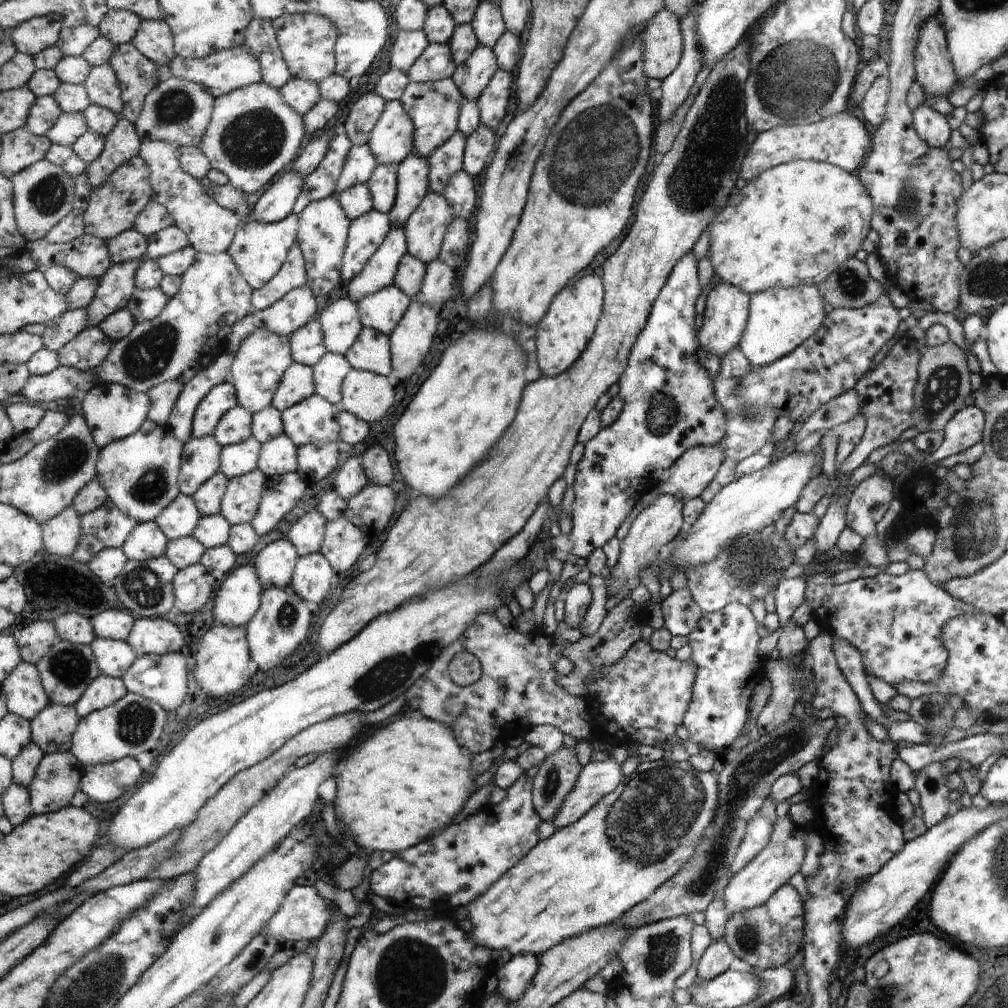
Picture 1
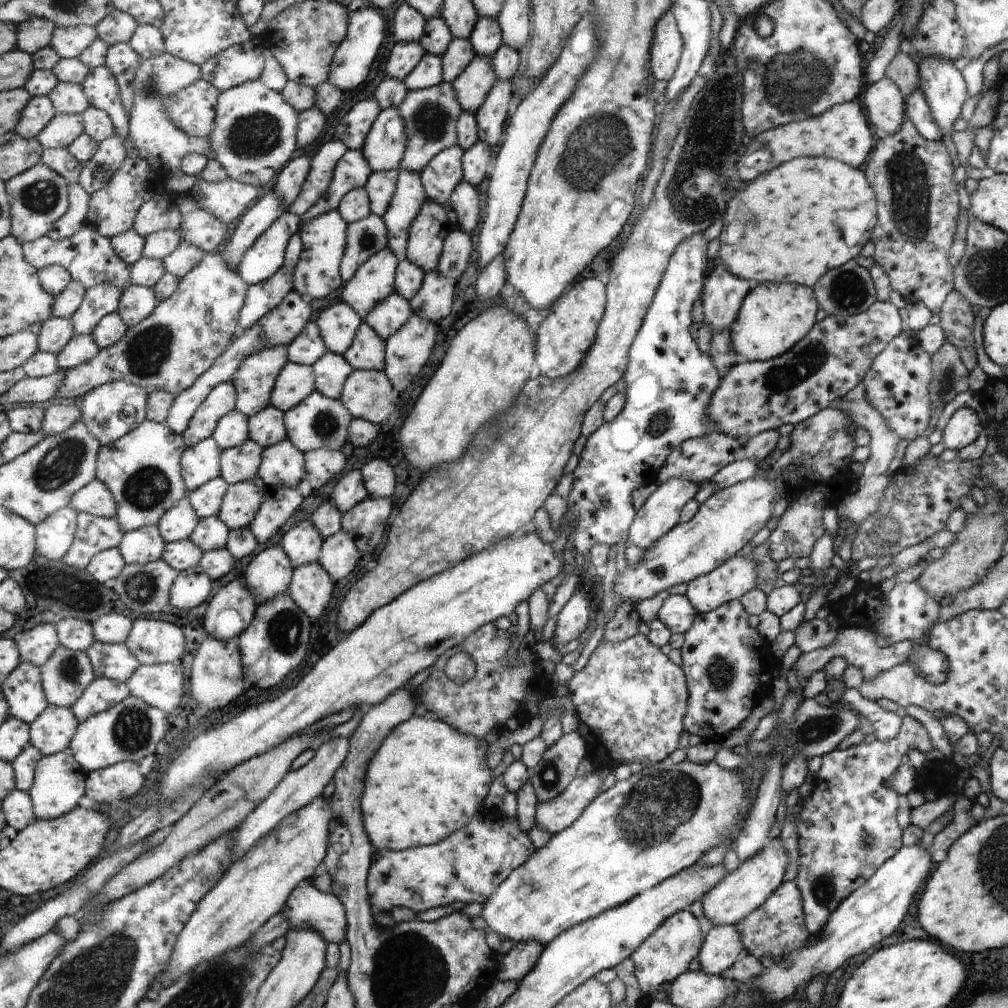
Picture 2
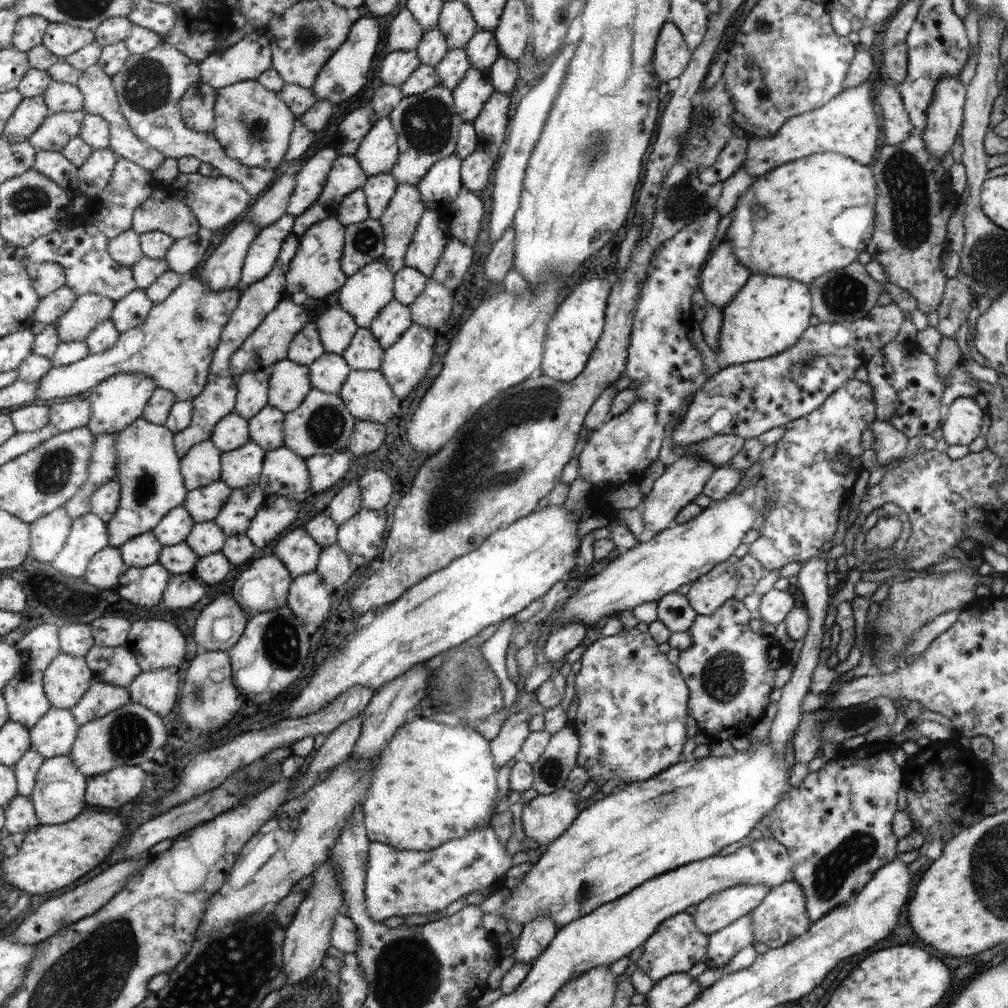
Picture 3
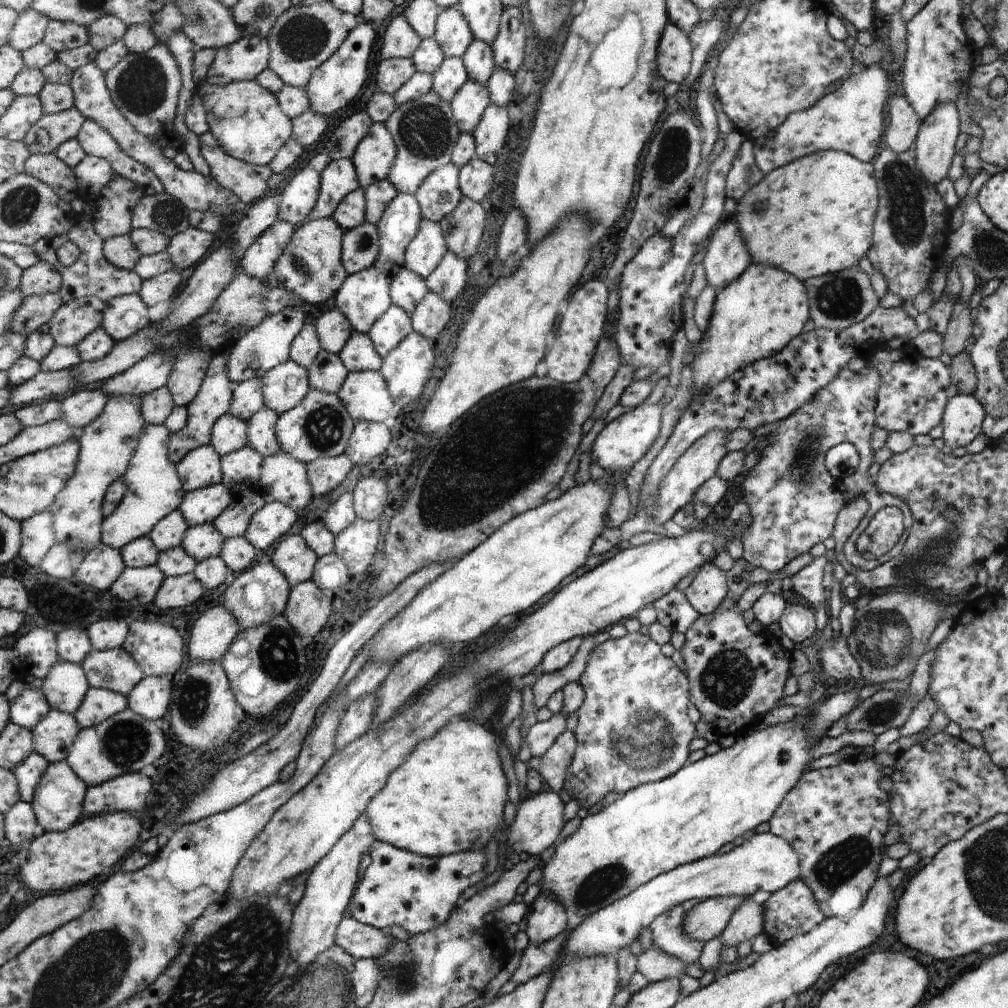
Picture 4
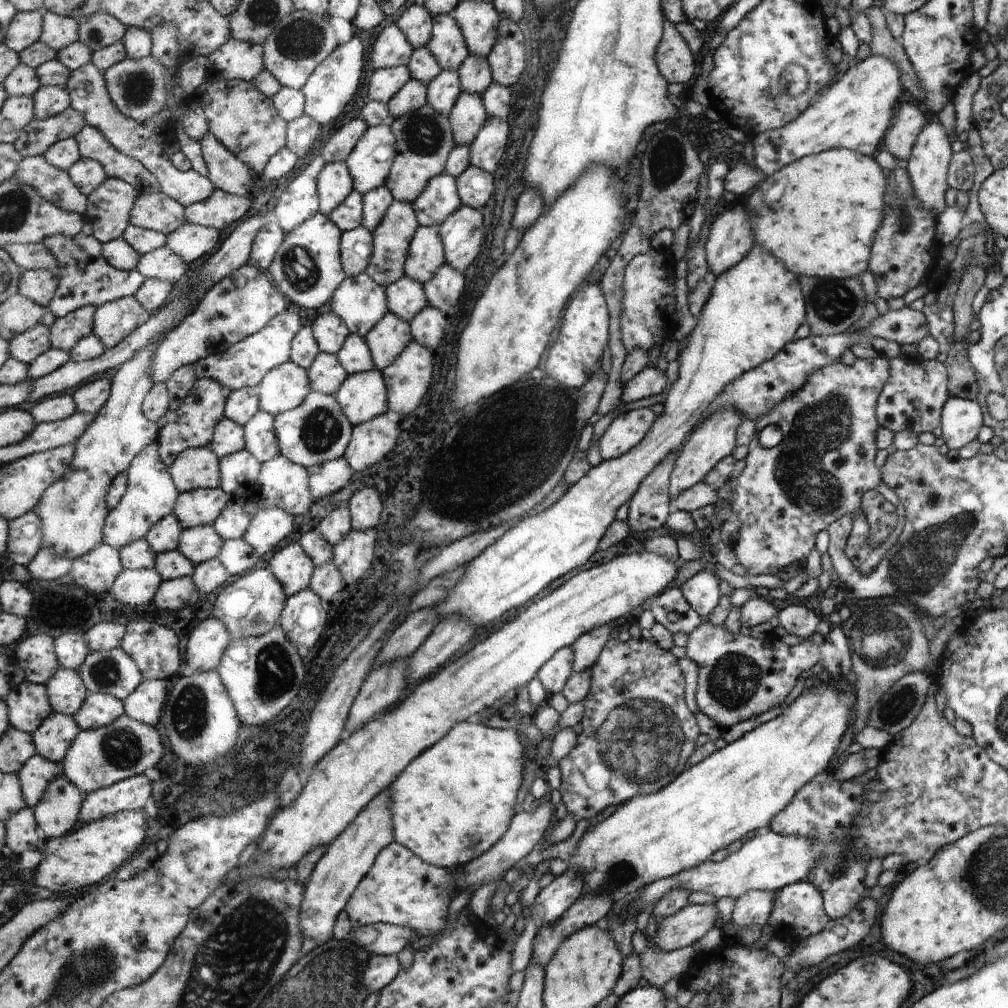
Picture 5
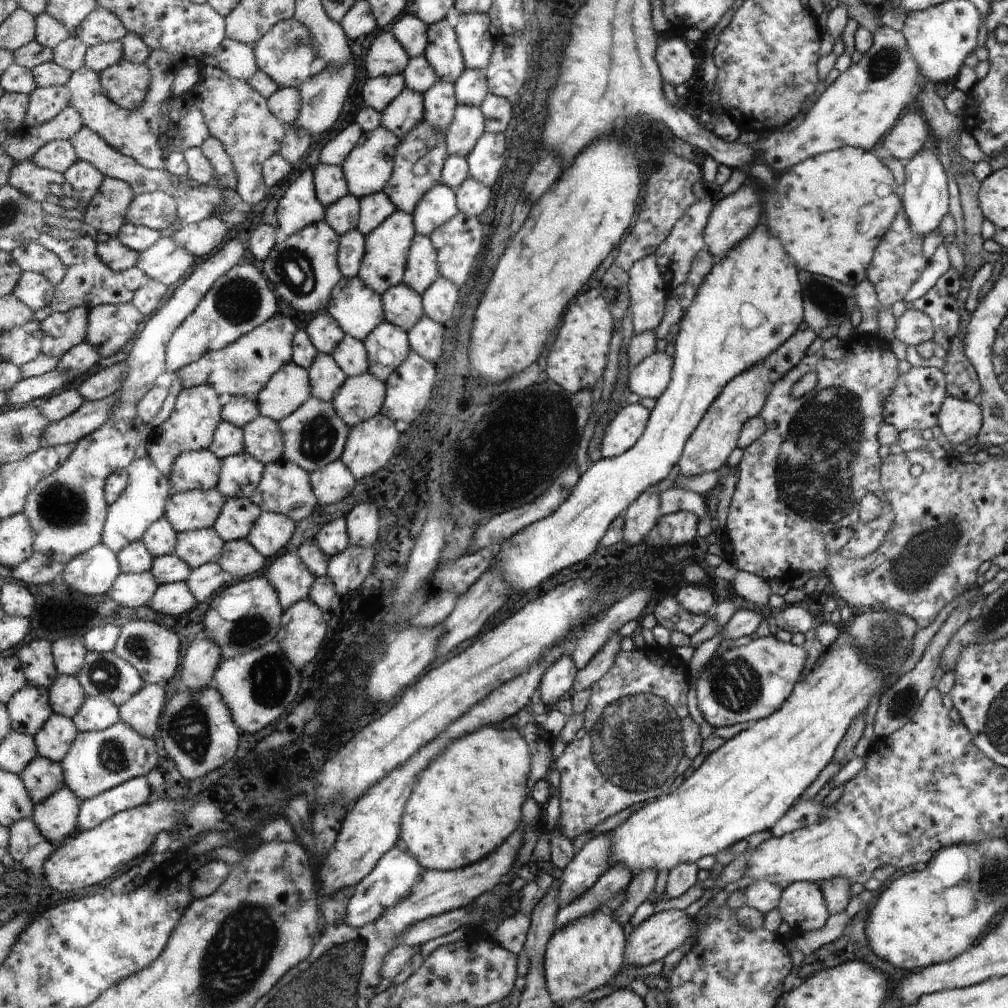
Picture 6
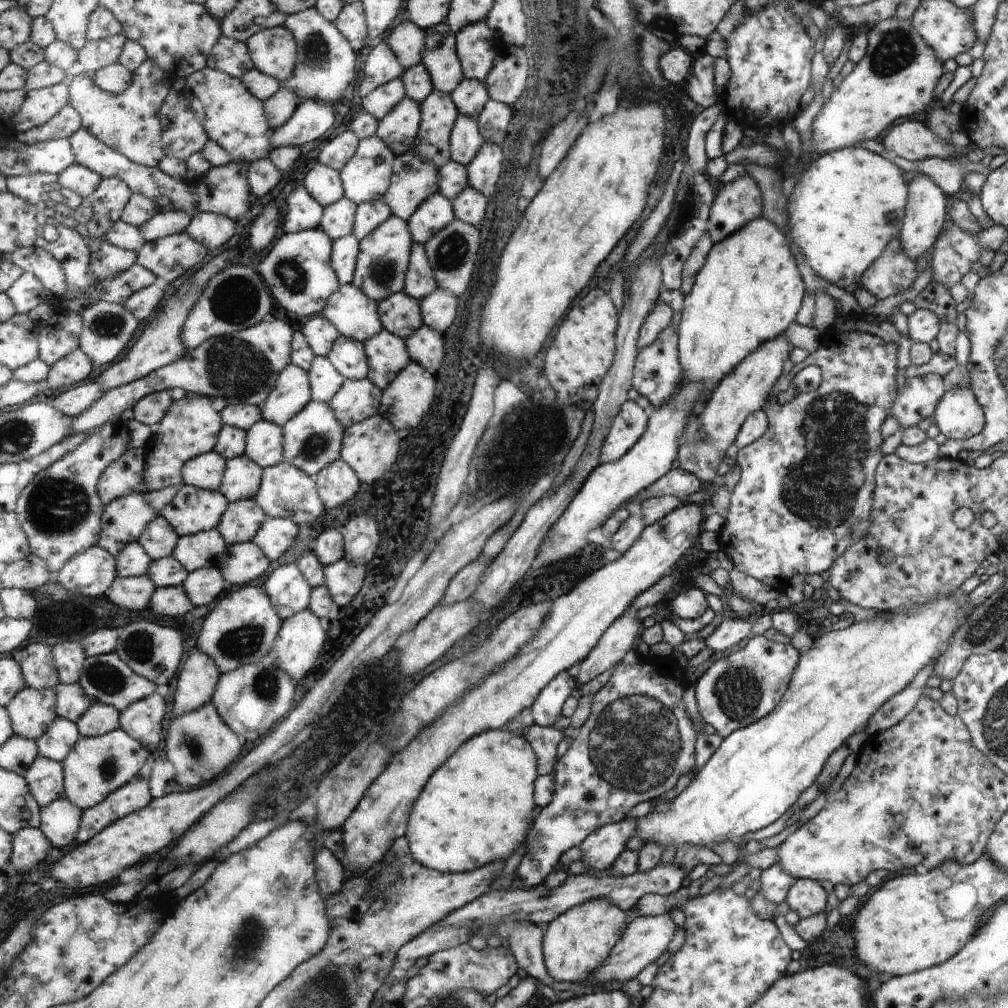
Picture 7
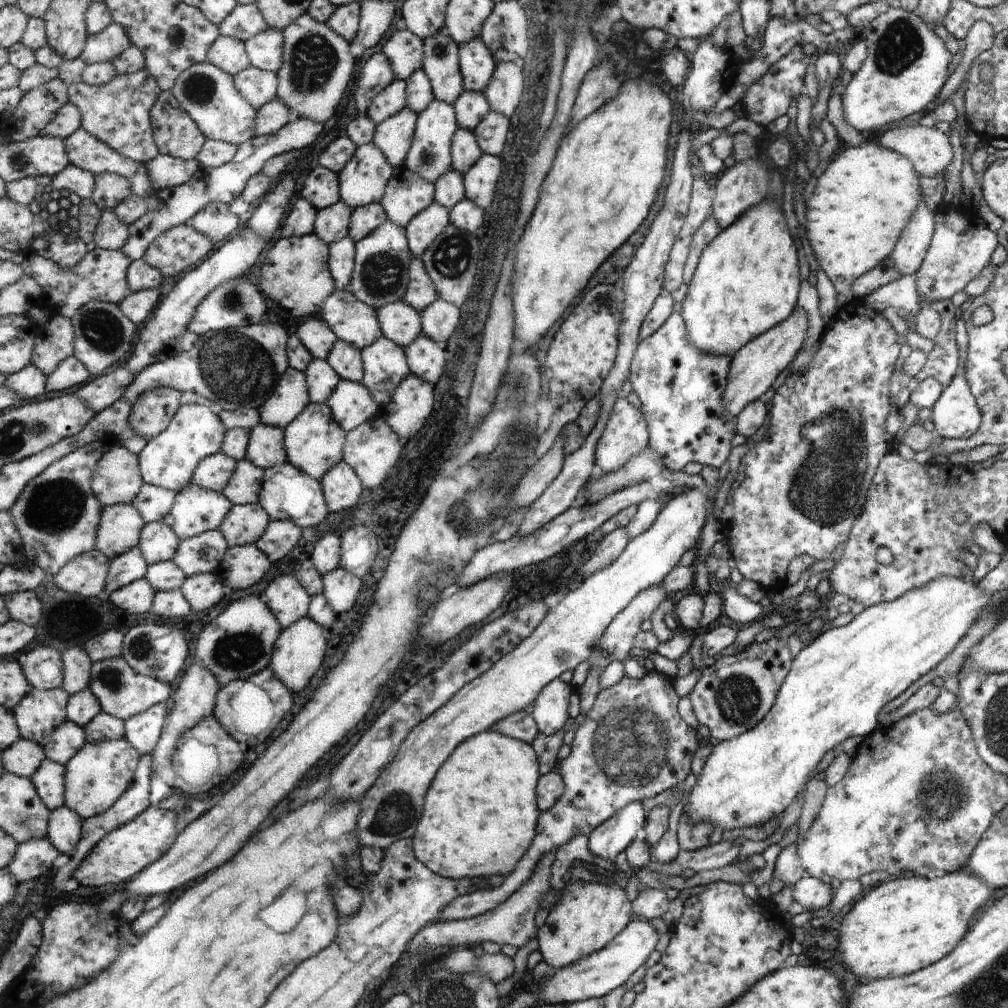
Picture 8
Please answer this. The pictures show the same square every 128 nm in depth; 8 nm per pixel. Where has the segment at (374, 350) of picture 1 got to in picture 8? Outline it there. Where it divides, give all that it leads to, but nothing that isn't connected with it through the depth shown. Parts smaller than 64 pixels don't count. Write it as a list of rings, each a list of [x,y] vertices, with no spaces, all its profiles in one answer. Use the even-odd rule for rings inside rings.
[[[340,340],[332,347],[328,364],[339,373],[341,380],[361,382],[364,376],[363,353],[361,349]]]

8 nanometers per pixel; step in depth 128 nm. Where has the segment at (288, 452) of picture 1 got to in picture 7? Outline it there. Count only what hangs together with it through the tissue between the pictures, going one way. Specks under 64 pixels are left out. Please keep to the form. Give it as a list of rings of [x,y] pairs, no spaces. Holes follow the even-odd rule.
[[[286,460],[264,468],[263,484],[254,499],[268,517],[290,519],[296,524],[312,522],[324,512],[323,500],[319,496],[314,478],[308,476],[303,470],[297,469],[295,465],[288,464]]]

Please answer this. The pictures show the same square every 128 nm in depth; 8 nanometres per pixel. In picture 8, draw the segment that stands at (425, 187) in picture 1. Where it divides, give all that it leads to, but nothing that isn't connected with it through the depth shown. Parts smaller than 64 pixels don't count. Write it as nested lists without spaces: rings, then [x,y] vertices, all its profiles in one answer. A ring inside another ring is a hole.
[[[387,220],[366,238],[356,243],[355,249],[354,272],[346,288],[368,306],[377,310],[386,304],[402,301],[409,283],[408,271],[413,257],[406,229]]]

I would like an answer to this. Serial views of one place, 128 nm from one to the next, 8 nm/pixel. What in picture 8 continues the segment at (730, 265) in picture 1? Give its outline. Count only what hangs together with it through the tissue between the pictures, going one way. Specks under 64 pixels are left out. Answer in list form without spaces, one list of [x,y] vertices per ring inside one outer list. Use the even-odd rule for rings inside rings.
[[[864,142],[858,147],[841,145],[826,165],[824,174],[817,177],[812,196],[806,200],[806,232],[818,266],[830,278],[837,292],[837,304],[841,306],[855,301],[852,288],[856,280],[892,255],[922,196],[912,162],[900,152],[874,142]]]

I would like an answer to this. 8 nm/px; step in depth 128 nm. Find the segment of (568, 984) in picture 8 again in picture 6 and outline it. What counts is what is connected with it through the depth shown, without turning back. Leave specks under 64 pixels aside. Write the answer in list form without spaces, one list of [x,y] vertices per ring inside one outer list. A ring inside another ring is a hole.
[[[684,909],[654,913],[632,930],[626,948],[628,964],[648,966],[656,960],[663,960],[692,936],[694,926],[694,918]]]

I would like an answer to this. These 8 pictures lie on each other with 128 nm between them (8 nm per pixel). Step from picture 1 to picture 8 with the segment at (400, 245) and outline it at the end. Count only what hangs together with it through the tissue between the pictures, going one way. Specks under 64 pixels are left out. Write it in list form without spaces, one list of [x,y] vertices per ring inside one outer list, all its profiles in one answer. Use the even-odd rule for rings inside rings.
[[[348,288],[336,289],[326,300],[320,316],[340,340],[363,349],[382,338],[377,309],[361,301]]]

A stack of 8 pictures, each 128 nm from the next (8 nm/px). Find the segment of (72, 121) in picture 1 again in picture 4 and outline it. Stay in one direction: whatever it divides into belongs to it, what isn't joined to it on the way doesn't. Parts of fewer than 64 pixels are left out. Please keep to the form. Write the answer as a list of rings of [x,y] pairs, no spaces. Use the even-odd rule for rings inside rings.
[[[76,106],[70,110],[44,115],[38,124],[32,126],[26,144],[32,154],[56,153],[60,146],[76,138],[83,131],[87,117]]]

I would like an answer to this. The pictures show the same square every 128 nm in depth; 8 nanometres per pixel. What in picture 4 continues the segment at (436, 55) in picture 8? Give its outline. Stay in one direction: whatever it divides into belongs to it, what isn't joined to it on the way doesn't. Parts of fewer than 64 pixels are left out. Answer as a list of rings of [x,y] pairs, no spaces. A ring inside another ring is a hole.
[[[458,7],[441,9],[433,37],[440,44],[446,58],[462,58],[475,40],[468,20]]]

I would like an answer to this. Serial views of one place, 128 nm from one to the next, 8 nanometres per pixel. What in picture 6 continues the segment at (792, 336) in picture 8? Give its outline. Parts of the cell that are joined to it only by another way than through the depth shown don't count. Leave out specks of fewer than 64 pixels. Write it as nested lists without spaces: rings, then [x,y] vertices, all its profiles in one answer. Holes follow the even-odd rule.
[[[766,360],[754,364],[753,368],[736,376],[723,388],[719,398],[711,404],[710,410],[700,420],[700,424],[692,432],[683,448],[683,456],[678,462],[680,476],[696,476],[702,472],[718,472],[724,467],[728,456],[734,448],[739,446],[739,435],[742,433],[743,424],[762,414],[764,403],[771,394],[770,366]]]

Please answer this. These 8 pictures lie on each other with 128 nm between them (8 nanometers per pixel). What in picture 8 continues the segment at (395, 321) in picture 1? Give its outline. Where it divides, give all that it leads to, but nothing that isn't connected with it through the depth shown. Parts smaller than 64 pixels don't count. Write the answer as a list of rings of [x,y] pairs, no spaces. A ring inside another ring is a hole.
[[[387,338],[376,340],[363,353],[364,376],[361,383],[375,397],[382,408],[390,402],[400,383],[408,378],[411,367],[407,363],[406,350]]]

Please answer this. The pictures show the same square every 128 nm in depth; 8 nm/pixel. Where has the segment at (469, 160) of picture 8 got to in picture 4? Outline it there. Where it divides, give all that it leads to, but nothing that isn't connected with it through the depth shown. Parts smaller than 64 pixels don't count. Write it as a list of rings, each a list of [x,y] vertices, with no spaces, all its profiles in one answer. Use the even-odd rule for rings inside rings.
[[[467,80],[452,100],[452,112],[462,134],[473,134],[482,118],[482,113],[490,104],[490,93],[487,86]]]

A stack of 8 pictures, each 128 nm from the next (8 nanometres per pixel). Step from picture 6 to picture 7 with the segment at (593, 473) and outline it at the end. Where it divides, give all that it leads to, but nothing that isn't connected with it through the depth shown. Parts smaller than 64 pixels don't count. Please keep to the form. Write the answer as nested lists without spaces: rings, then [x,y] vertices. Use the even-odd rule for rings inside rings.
[[[756,218],[746,224],[740,231],[734,232],[728,239],[715,242],[707,262],[696,276],[695,286],[685,295],[684,309],[681,310],[679,333],[679,362],[684,370],[684,380],[676,388],[672,400],[660,408],[652,410],[651,423],[647,426],[647,432],[638,443],[616,462],[600,463],[593,471],[584,486],[578,490],[574,500],[570,502],[564,514],[560,516],[554,526],[550,528],[539,548],[537,564],[552,564],[560,562],[564,558],[570,558],[586,548],[588,544],[588,532],[594,528],[602,527],[602,524],[621,505],[628,504],[636,496],[662,479],[672,468],[672,462],[677,459],[680,440],[683,439],[684,430],[687,428],[688,418],[691,413],[697,413],[697,409],[706,403],[712,394],[712,386],[716,386],[724,376],[731,374],[732,370],[742,363],[746,356],[752,355],[760,344],[766,340],[778,338],[786,328],[796,320],[796,314],[800,310],[804,296],[804,286],[800,271],[796,268],[796,260],[788,248],[786,236],[780,232],[778,225],[764,218]]]

